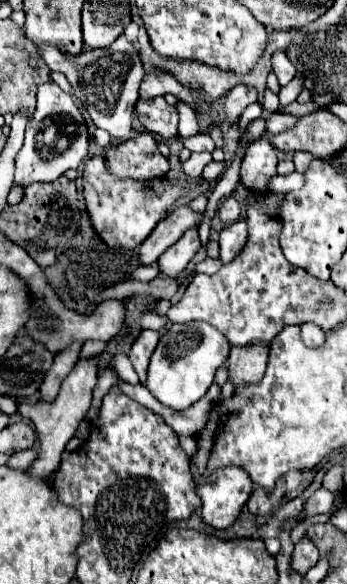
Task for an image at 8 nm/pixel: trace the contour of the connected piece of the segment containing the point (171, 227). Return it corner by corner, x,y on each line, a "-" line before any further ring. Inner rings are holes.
189,206
175,208
157,228
149,234
149,238
139,246
139,260
143,266
153,264
171,244
175,244
185,230
199,226
203,216
195,214

